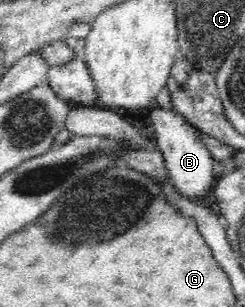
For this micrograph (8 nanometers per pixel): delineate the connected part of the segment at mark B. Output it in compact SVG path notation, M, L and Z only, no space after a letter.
M158 107L150 114L155 129L156 148L163 154L165 167L173 188L184 198L211 198L216 175L212 171L214 158L206 144L201 141L200 130L188 122L174 108Z

